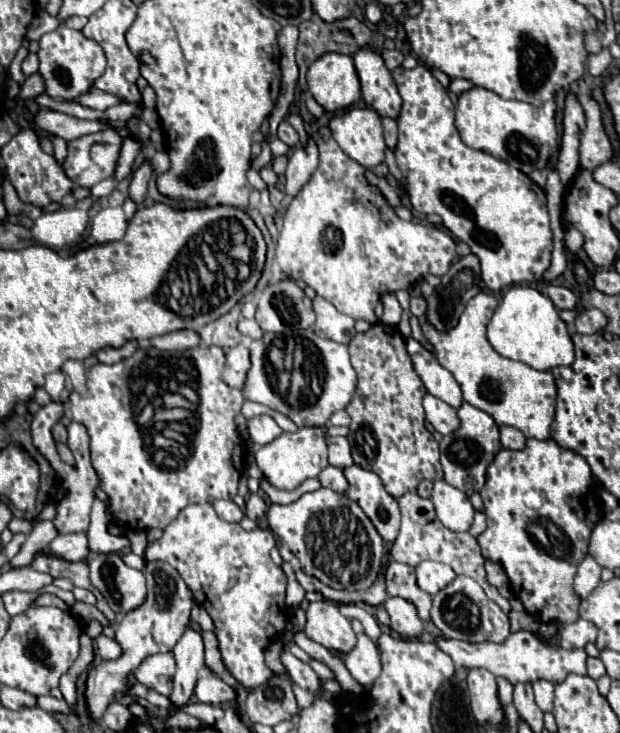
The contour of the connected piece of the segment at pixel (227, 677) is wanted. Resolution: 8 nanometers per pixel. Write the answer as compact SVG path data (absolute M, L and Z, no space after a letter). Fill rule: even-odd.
M202 632L202 638L204 638L204 646L206 646L206 668L212 670L220 680L224 680L228 686L236 688L238 682L236 678L224 668L224 660L220 656L220 650L218 650L218 640L216 640L216 634L214 632Z

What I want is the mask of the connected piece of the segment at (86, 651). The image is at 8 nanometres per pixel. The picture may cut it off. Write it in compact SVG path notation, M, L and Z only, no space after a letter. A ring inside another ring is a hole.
M82 632L82 636L80 636L80 656L78 656L78 660L74 662L74 666L72 666L68 672L74 674L74 676L78 676L82 670L88 668L88 664L90 664L92 660L94 660L92 640L90 640L90 636L88 636L86 632Z

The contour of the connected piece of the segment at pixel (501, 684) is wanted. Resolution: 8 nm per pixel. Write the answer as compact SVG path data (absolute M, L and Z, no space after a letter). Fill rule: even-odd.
M498 678L498 698L500 698L502 708L506 708L512 702L512 690L514 690L514 686L508 684L508 680Z

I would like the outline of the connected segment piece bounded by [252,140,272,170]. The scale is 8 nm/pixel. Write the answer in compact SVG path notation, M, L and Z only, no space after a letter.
M264 140L262 142L262 152L260 152L260 156L252 162L252 168L254 170L260 170L262 166L266 166L266 164L270 164L270 160L272 160L272 152L270 152L270 142L268 140Z

